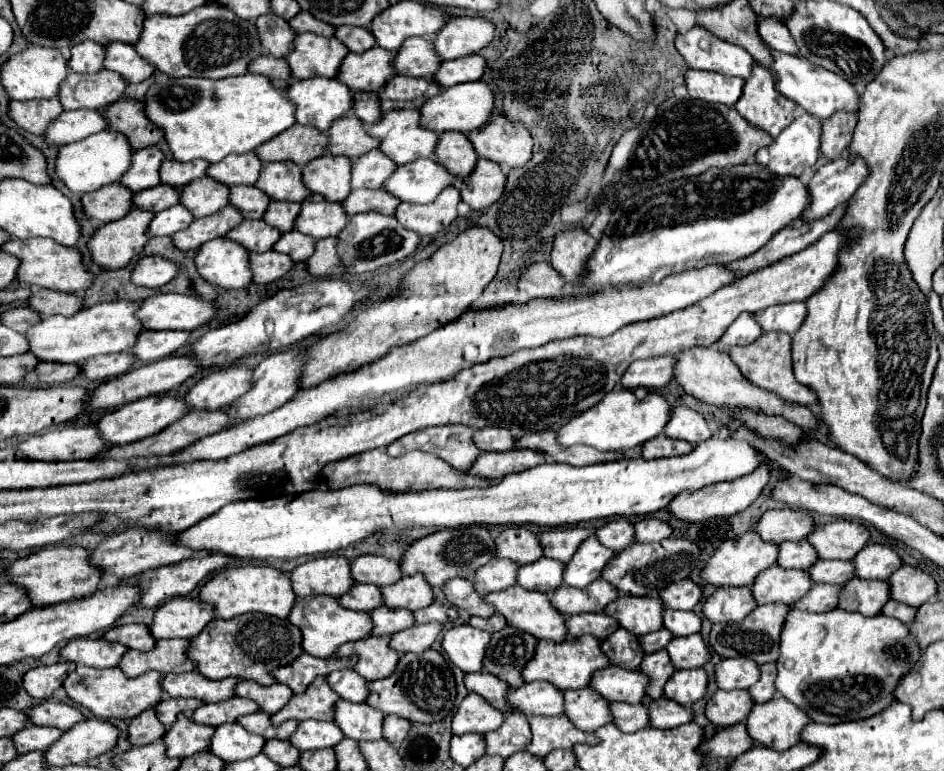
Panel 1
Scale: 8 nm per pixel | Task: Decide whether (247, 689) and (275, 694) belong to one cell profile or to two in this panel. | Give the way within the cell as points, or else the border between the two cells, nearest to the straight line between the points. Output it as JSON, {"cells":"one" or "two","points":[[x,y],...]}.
{"cells":"one","points":[[258,693]]}

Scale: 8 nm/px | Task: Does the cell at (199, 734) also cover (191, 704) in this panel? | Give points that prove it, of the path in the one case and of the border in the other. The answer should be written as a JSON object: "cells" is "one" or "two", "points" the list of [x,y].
{"cells":"two","points":[[166,728],[171,727],[174,724],[174,721],[176,721],[177,716],[179,716],[180,713],[186,714]]}

